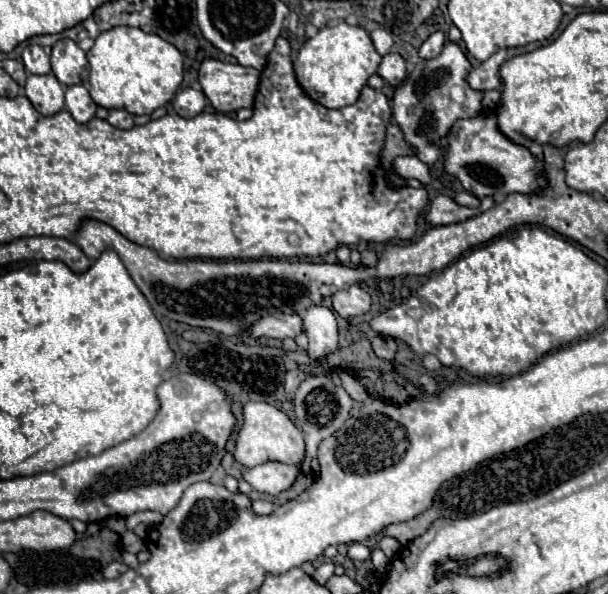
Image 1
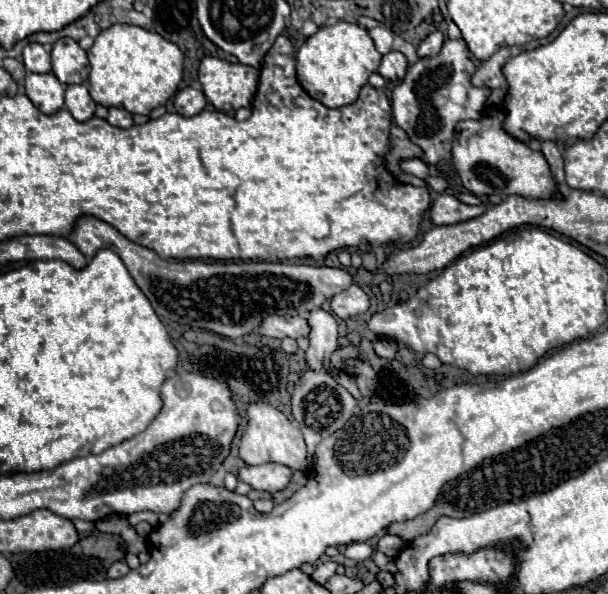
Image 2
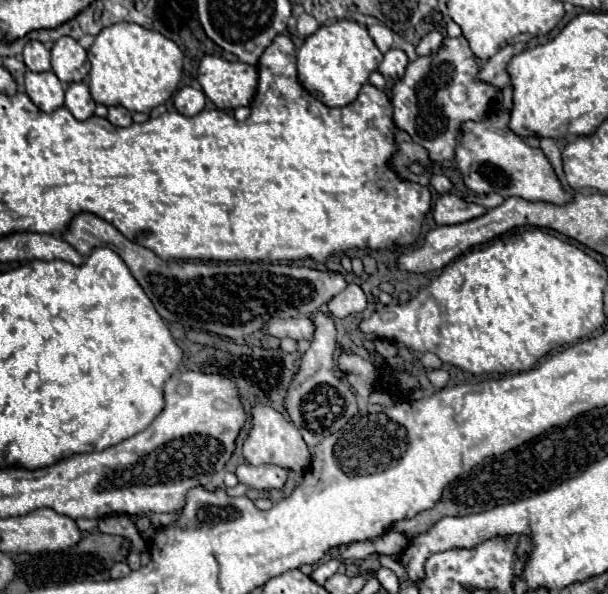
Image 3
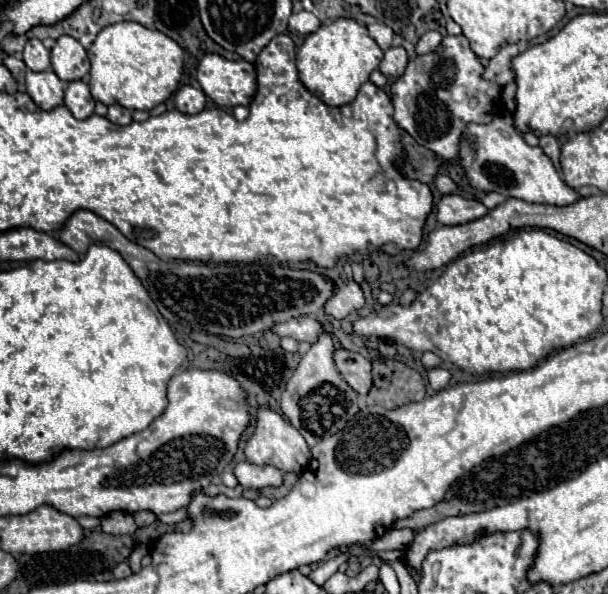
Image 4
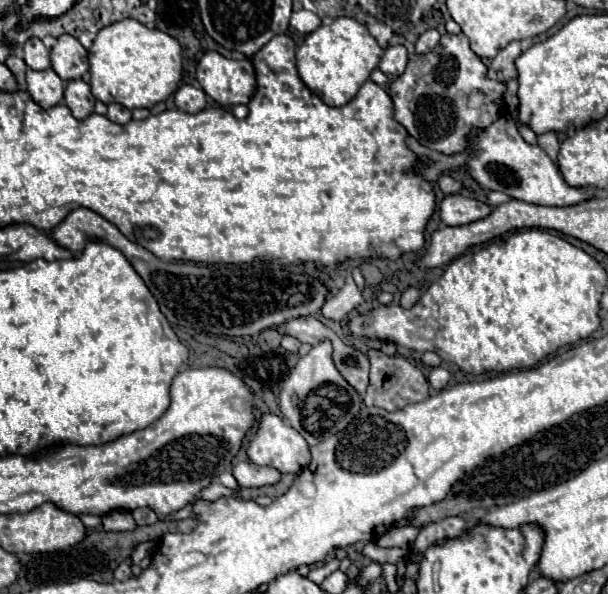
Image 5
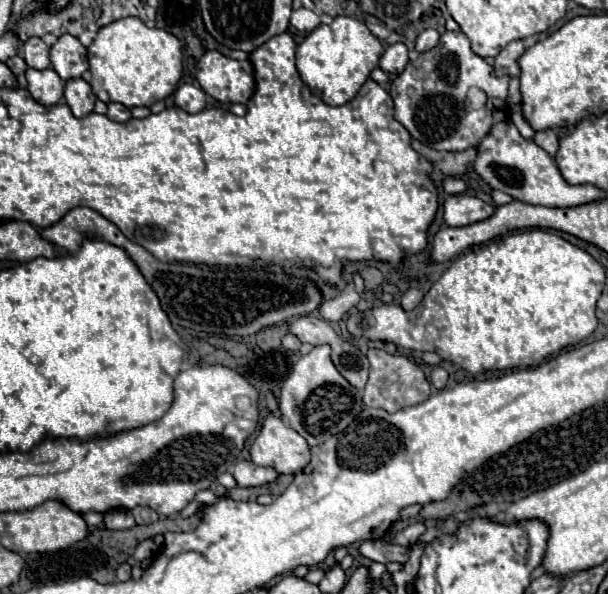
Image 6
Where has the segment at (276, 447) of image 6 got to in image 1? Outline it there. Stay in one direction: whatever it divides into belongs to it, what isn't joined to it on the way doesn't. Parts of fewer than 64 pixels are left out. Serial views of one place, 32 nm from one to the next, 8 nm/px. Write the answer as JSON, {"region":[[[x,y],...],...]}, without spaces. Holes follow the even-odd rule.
{"region":[[[246,402],[242,406],[244,424],[236,438],[236,450],[234,460],[242,464],[244,468],[254,468],[258,464],[264,464],[268,460],[274,462],[286,462],[286,464],[300,464],[304,458],[304,438],[302,432],[294,426],[294,422],[280,412],[276,406],[270,406],[266,402]]]}

